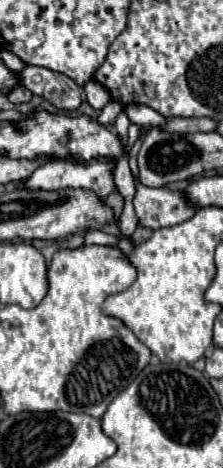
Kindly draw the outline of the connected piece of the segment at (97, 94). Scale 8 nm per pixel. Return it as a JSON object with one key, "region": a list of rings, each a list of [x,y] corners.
{"region":[[[88,81],[84,87],[84,93],[86,93],[86,101],[94,107],[94,109],[104,109],[106,103],[110,101],[110,93],[106,91],[104,85],[100,85],[98,81]]]}

